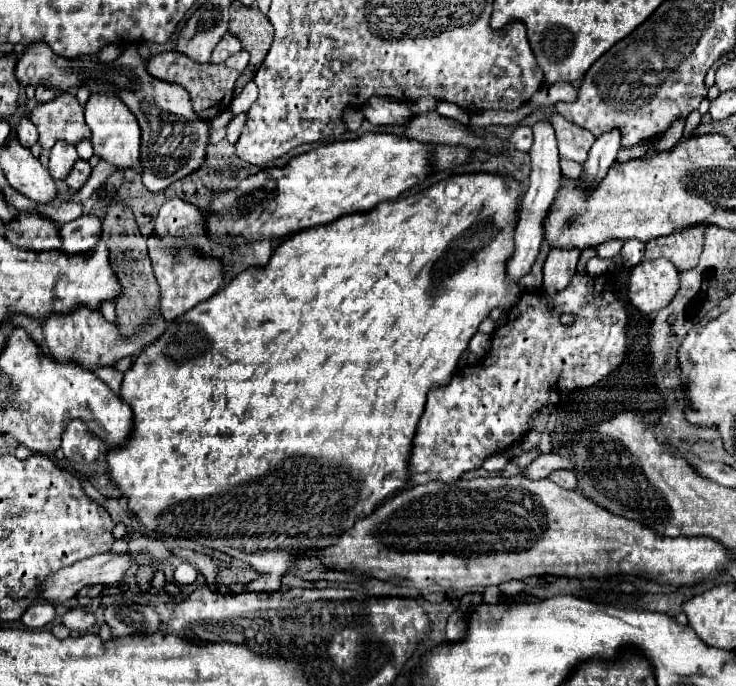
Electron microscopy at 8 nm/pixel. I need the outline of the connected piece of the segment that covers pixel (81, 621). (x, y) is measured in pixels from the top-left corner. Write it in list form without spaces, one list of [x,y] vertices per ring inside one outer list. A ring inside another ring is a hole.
[[[81,607],[77,609],[69,609],[63,617],[61,617],[63,625],[69,627],[69,629],[75,629],[75,631],[89,631],[95,627],[95,617],[87,611],[83,611]]]

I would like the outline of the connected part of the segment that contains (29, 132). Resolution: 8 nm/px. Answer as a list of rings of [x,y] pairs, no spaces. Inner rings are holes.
[[[23,117],[21,119],[21,123],[17,125],[17,137],[19,137],[19,143],[23,145],[23,147],[27,147],[27,149],[31,149],[35,143],[37,143],[37,129],[35,129],[35,125],[27,119],[27,117]]]

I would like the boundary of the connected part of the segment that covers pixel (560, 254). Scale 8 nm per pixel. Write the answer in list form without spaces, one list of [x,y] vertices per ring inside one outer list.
[[[555,247],[549,251],[545,267],[543,267],[543,293],[555,295],[565,285],[569,285],[569,277],[573,277],[581,251],[579,249],[563,249]]]

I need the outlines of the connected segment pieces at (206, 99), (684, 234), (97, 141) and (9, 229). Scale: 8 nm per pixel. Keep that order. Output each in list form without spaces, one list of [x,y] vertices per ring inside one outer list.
[[[241,49],[239,53],[235,53],[233,57],[229,57],[227,61],[213,65],[213,63],[197,63],[189,57],[185,57],[183,53],[177,51],[169,51],[169,53],[159,53],[155,57],[151,57],[147,61],[147,71],[161,81],[167,83],[177,83],[181,87],[185,87],[191,95],[193,101],[193,109],[197,109],[197,115],[203,119],[213,119],[215,115],[223,113],[233,99],[233,87],[237,77],[243,73],[243,69],[249,63],[249,53],[245,49]]]
[[[695,225],[683,231],[677,231],[669,237],[657,237],[657,241],[645,243],[643,259],[659,259],[665,257],[677,265],[679,271],[693,269],[699,263],[703,251],[703,225]]]
[[[94,93],[89,97],[85,105],[85,121],[91,127],[91,143],[95,147],[95,155],[99,155],[103,161],[117,165],[117,167],[139,167],[139,143],[141,143],[141,131],[137,125],[137,119],[127,109],[127,105],[107,93]]]
[[[19,213],[5,225],[5,237],[17,247],[31,251],[57,251],[61,237],[57,237],[57,223],[35,213]]]

